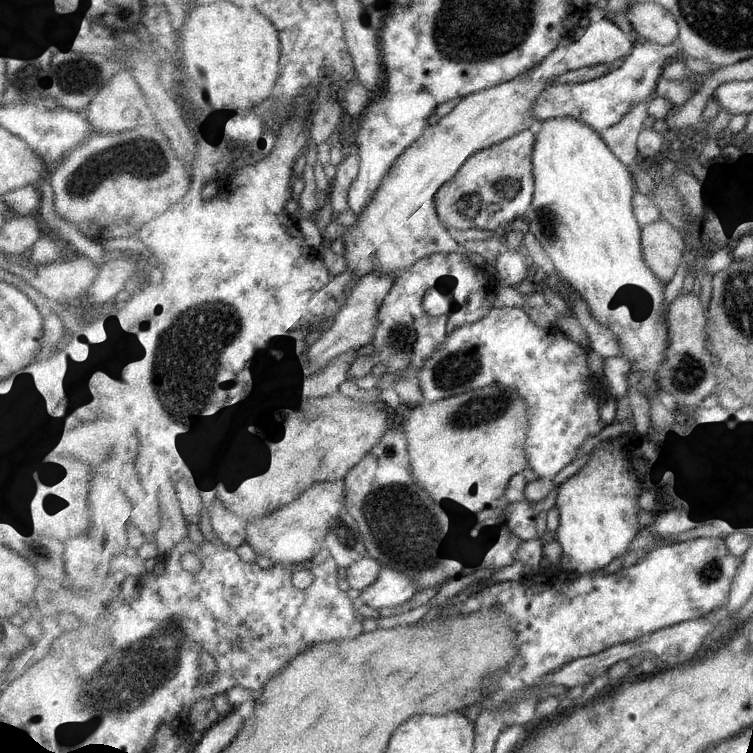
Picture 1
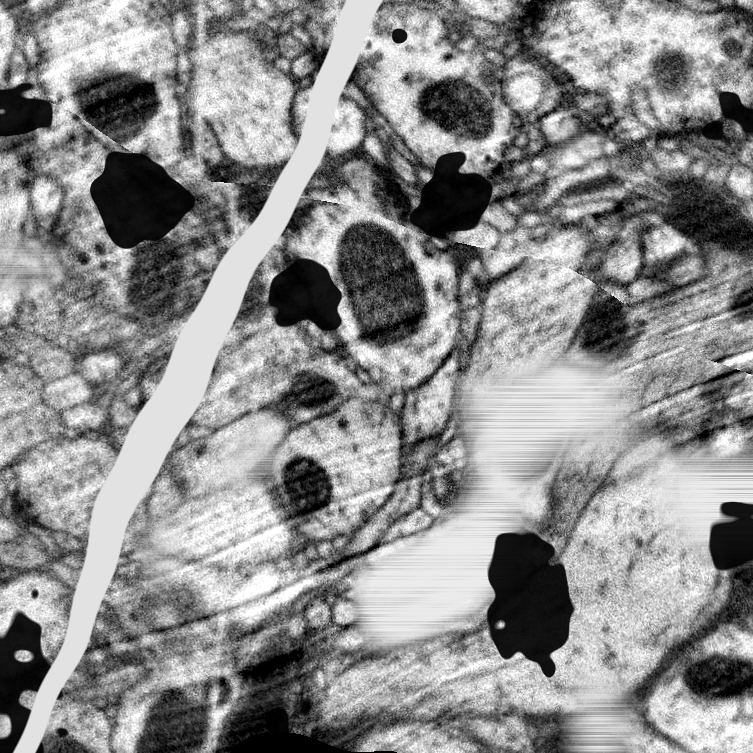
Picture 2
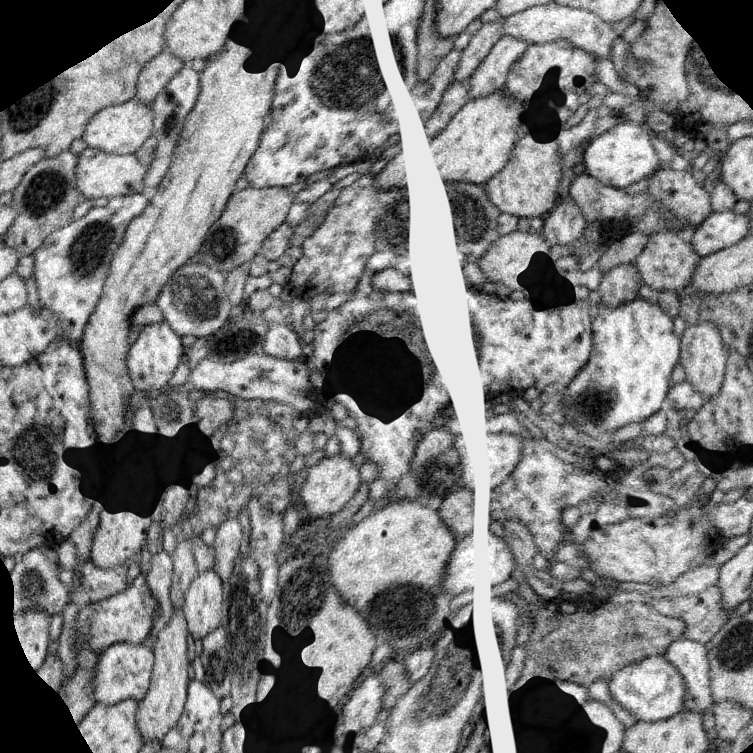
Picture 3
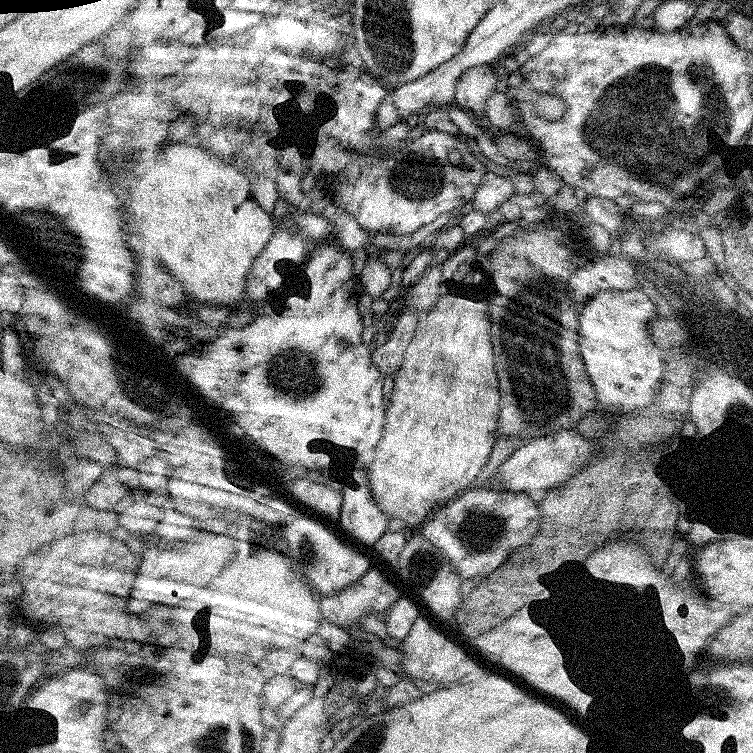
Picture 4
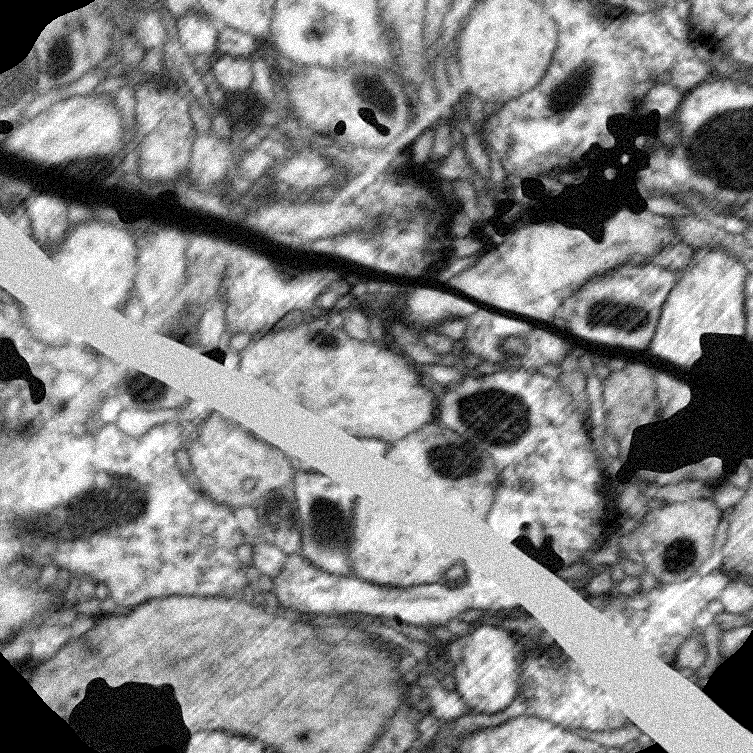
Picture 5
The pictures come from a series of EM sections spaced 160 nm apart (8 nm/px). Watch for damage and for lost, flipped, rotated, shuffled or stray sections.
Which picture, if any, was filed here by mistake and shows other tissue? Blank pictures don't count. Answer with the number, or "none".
3

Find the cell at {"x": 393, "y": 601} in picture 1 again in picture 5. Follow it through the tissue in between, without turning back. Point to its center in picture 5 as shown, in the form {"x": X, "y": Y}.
{"x": 554, "y": 504}

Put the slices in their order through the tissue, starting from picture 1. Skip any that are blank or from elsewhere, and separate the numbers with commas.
1, 5, 4, 2

